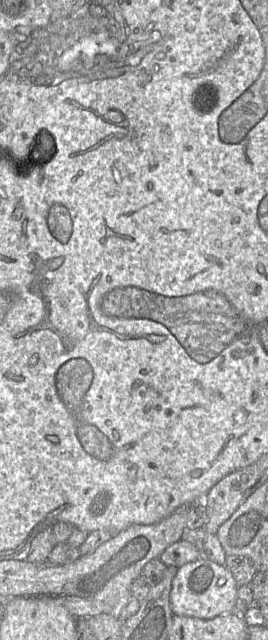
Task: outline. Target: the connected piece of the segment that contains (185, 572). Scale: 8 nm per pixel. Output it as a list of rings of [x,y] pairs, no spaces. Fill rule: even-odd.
[[[200,557],[178,568],[172,581],[170,603],[175,615],[212,619],[235,611],[237,592],[238,585],[224,565]]]

